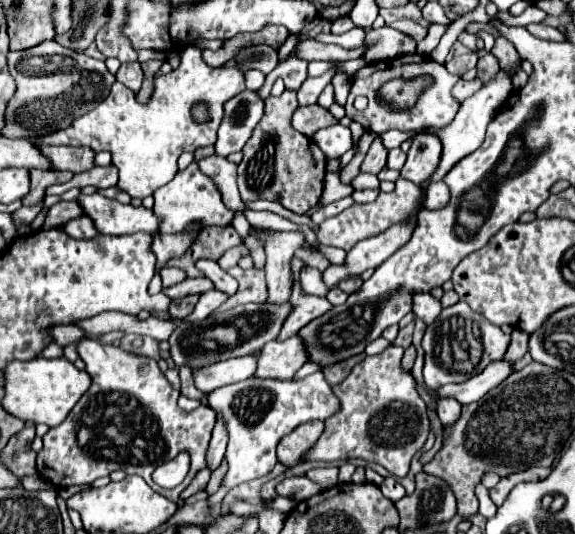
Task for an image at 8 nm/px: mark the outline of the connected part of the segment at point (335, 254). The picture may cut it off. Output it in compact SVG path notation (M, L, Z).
M317 245L318 251L322 253L332 264L342 264L346 258L346 252L342 249Z

